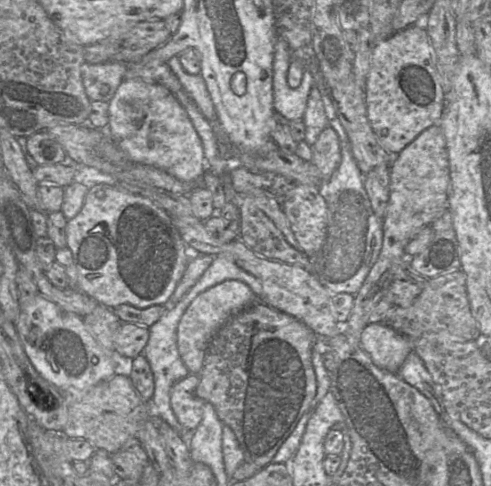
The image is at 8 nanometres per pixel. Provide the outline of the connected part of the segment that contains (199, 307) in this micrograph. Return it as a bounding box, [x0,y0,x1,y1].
[177,280,257,374]

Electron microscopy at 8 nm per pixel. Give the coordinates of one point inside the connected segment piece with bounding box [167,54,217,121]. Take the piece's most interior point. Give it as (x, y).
(194, 85)

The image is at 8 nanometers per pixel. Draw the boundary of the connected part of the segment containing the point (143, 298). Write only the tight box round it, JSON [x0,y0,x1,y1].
[66,184,192,309]

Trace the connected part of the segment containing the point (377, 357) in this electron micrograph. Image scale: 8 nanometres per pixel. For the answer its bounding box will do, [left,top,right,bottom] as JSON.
[359,323,412,373]

